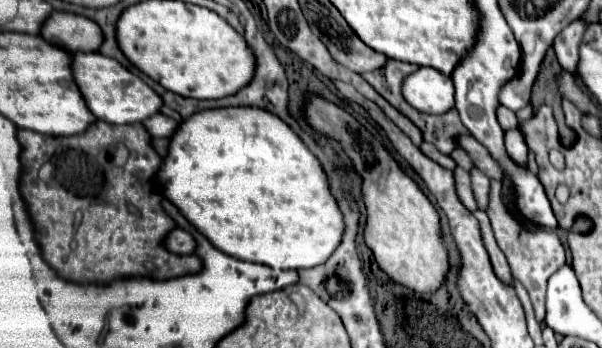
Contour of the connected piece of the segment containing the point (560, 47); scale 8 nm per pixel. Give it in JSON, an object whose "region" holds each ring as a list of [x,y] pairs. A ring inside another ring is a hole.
{"region":[[[575,20],[556,35],[554,45],[552,45],[560,65],[570,73],[574,73],[574,63],[578,61],[578,45],[580,45],[584,29],[586,29],[584,20]]]}

